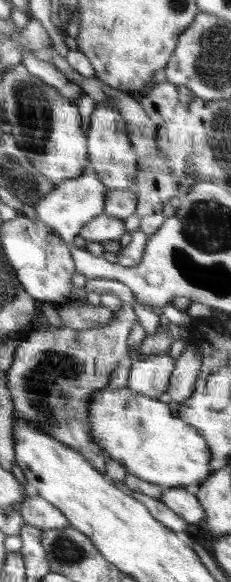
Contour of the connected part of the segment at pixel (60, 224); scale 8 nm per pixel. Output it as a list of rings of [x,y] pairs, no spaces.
[[[88,170],[79,178],[70,178],[69,181],[59,182],[54,190],[43,197],[35,206],[37,219],[42,220],[47,226],[54,228],[67,242],[73,243],[73,238],[81,227],[92,218],[104,212],[105,194],[107,186],[103,186],[96,172]]]

